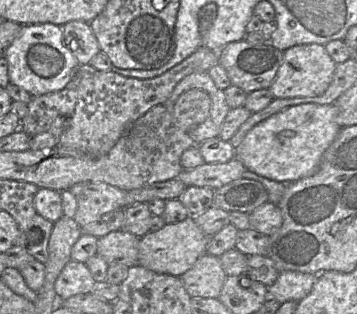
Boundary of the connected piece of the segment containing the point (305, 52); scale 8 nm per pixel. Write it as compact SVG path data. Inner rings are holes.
M300 44L283 51L283 62L269 87L273 98L313 97L321 95L330 85L337 63L321 44Z

